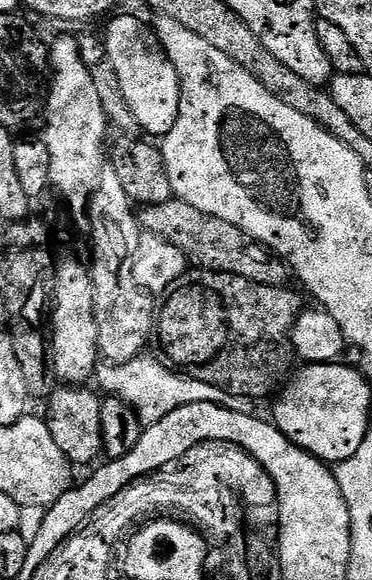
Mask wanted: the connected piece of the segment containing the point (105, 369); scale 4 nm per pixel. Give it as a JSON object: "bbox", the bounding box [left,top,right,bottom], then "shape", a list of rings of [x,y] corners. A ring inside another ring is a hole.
{"bbox":[96,355,218,426],"shape":[[[143,355],[133,357],[132,360],[122,364],[99,364],[96,370],[96,382],[98,381],[99,385],[97,388],[103,394],[123,397],[126,402],[134,406],[138,410],[138,418],[143,426],[155,425],[157,421],[164,419],[164,415],[168,415],[173,409],[179,409],[182,405],[215,400],[218,391],[213,385],[186,374],[181,375],[155,357]]]}

